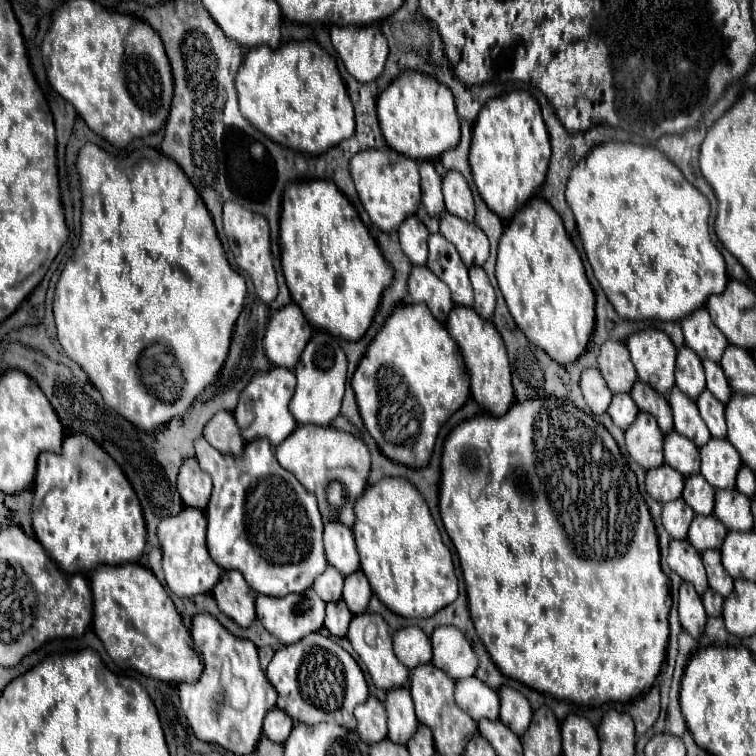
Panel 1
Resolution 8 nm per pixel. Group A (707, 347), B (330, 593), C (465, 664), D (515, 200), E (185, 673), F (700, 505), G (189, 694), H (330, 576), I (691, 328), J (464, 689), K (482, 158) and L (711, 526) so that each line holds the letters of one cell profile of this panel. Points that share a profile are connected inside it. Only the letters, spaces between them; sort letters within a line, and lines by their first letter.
A I
B H
C
D K
E
F
G
J
L

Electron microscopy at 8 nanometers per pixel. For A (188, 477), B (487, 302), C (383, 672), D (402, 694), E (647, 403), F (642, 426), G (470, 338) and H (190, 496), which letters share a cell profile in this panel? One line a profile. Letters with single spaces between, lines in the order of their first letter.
A H
B
C
D
E
F
G

